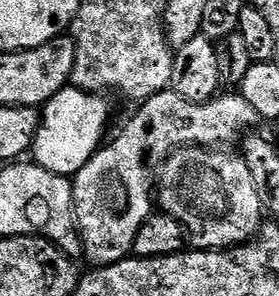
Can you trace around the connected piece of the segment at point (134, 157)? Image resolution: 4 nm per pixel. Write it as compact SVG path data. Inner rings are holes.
M172 91L156 93L140 102L137 114L121 129L121 134L94 153L79 172L74 173L73 182L73 215L76 232L81 235L81 242L85 248L84 260L90 261L90 266L104 267L124 261L130 256L135 243L135 235L139 235L139 227L149 218L155 209L154 171L160 170L164 160L174 149L186 145L203 145L206 147L229 147L246 131L252 130L253 124L259 121L256 111L247 103L247 99L240 95L224 97L218 95L212 101L188 101L183 95Z

